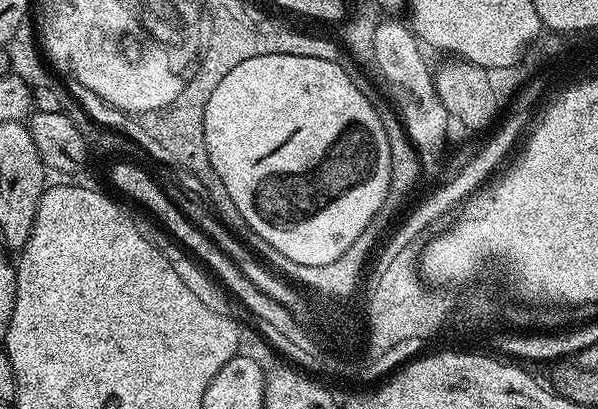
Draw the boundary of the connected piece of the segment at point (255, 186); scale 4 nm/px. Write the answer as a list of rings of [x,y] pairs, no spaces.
[[[259,55],[258,58],[246,59],[244,63],[239,63],[238,67],[234,67],[229,74],[226,75],[220,83],[218,83],[213,93],[211,105],[208,105],[204,115],[204,127],[206,135],[206,147],[210,155],[210,163],[214,167],[214,171],[218,171],[218,179],[222,179],[222,183],[226,186],[226,195],[230,195],[230,199],[234,203],[234,207],[238,207],[238,211],[242,215],[242,219],[246,219],[249,229],[253,229],[258,236],[266,239],[266,243],[270,243],[270,247],[274,247],[277,251],[282,251],[282,255],[286,255],[286,259],[294,259],[296,265],[309,265],[310,267],[322,267],[322,263],[334,263],[334,259],[338,259],[338,255],[342,255],[342,251],[346,251],[351,245],[357,244],[361,240],[360,237],[368,229],[368,224],[375,219],[380,213],[380,208],[386,205],[388,201],[388,188],[390,187],[390,175],[392,168],[390,167],[390,143],[386,143],[386,131],[382,127],[382,119],[378,115],[374,101],[371,101],[358,86],[352,82],[352,77],[343,69],[341,62],[327,62],[324,59],[303,58],[297,55]]]

